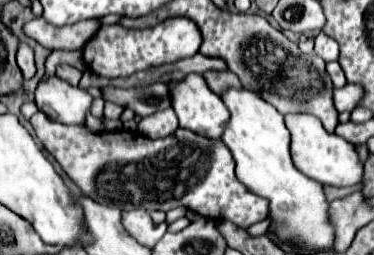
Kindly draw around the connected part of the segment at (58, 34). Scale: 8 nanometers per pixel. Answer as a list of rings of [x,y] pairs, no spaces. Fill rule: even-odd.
[[[34,18],[24,24],[24,34],[50,50],[82,50],[84,44],[100,28],[98,20],[84,20],[72,26],[48,26],[44,18]]]

